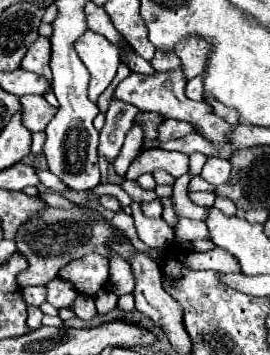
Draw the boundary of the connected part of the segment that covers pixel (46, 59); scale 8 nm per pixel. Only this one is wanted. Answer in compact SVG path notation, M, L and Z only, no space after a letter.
M40 36L32 48L28 48L26 56L22 58L22 70L46 76L48 82L52 80L52 72L50 72L50 54L52 54L52 44L48 38Z

